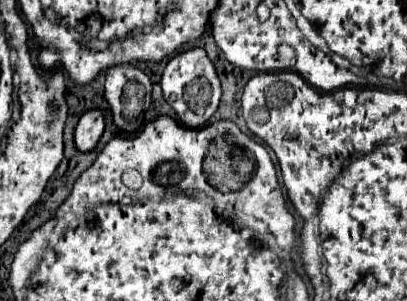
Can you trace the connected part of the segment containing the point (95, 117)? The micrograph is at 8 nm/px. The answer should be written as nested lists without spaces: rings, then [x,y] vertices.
[[[93,108],[89,112],[85,112],[75,128],[75,146],[81,150],[81,152],[89,152],[97,146],[99,142],[99,136],[103,134],[105,130],[105,118],[103,118],[103,110],[99,108]]]

